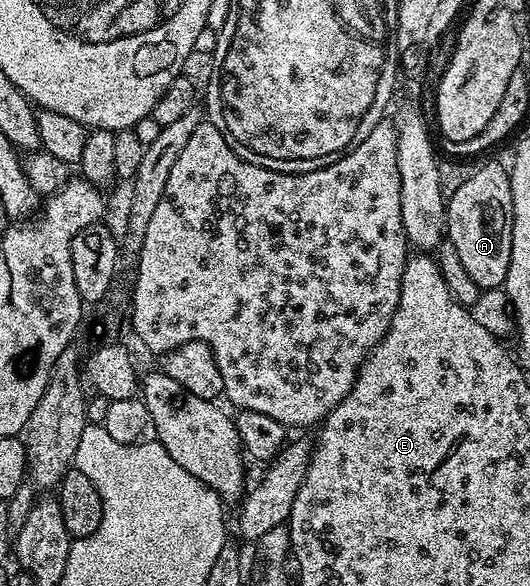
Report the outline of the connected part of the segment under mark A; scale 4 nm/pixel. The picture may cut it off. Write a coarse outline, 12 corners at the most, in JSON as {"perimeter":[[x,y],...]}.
{"perimeter":[[481,165],[446,202],[445,240],[479,290],[506,284],[507,166]]}

